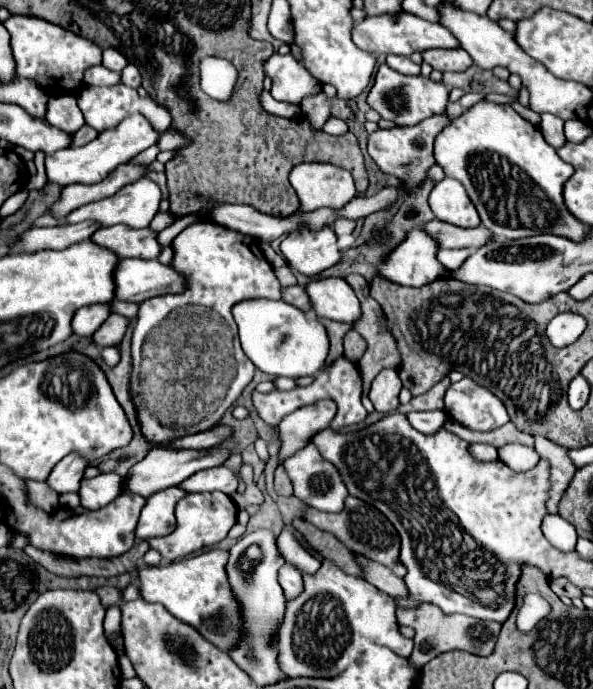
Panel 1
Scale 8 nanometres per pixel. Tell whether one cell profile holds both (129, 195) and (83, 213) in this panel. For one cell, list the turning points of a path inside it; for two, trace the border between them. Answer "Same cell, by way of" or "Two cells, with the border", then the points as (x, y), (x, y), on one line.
Same cell, by way of (107, 212)

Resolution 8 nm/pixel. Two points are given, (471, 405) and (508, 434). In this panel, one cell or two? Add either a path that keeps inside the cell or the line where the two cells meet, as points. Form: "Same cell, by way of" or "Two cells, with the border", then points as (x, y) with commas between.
Two cells, with the border (449, 419), (455, 420), (458, 424), (468, 428), (468, 430), (478, 432), (491, 432), (496, 430), (496, 428), (501, 428), (510, 421)

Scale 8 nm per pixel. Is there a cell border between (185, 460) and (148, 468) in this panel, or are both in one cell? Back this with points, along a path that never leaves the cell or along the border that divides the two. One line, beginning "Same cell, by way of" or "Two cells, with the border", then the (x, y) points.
Same cell, by way of (166, 464)

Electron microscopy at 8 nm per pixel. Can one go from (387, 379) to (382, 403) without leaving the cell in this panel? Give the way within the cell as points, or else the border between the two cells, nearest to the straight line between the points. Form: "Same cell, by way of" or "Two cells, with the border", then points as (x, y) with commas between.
Same cell, by way of (388, 391)

